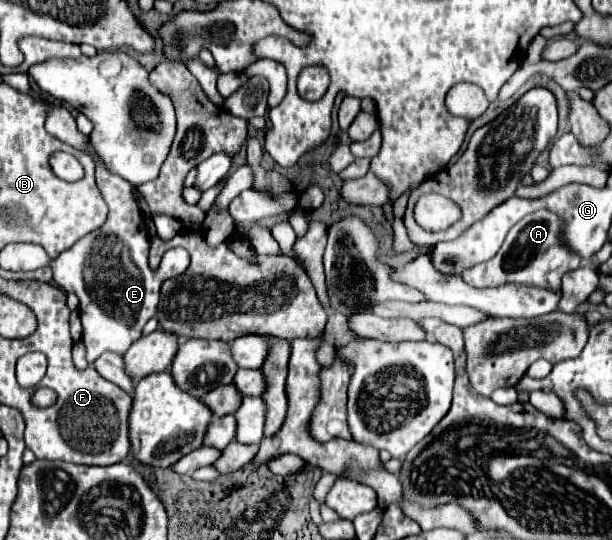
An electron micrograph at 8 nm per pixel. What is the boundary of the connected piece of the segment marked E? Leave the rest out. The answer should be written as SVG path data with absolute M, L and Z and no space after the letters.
M86 144L84 150L96 164L96 184L110 212L102 228L80 238L70 250L52 260L50 268L54 270L56 286L60 286L62 290L72 290L80 298L78 312L84 328L82 344L86 346L86 360L92 364L106 350L124 354L128 346L142 336L144 324L156 316L160 284L188 268L188 252L184 248L168 250L162 258L160 268L152 272L148 266L150 236L144 224L142 210L138 208L138 202L134 198L134 186L120 176L110 174L90 144Z

